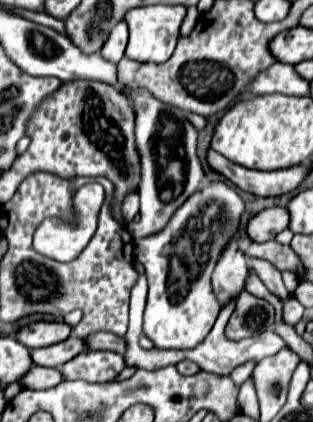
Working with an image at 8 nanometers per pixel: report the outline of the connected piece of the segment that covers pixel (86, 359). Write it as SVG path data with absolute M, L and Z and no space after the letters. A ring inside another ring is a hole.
M83 351L77 359L65 363L65 379L83 379L89 383L115 381L125 369L125 359L113 351Z

